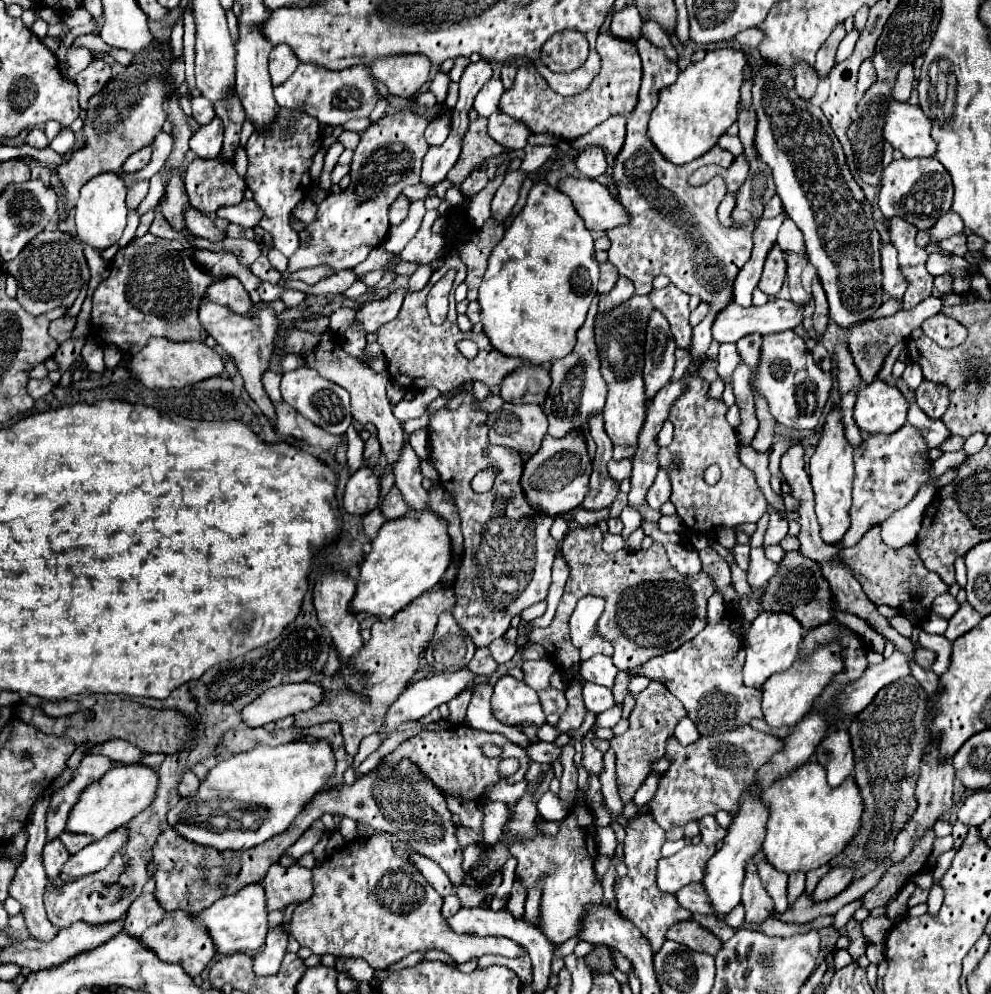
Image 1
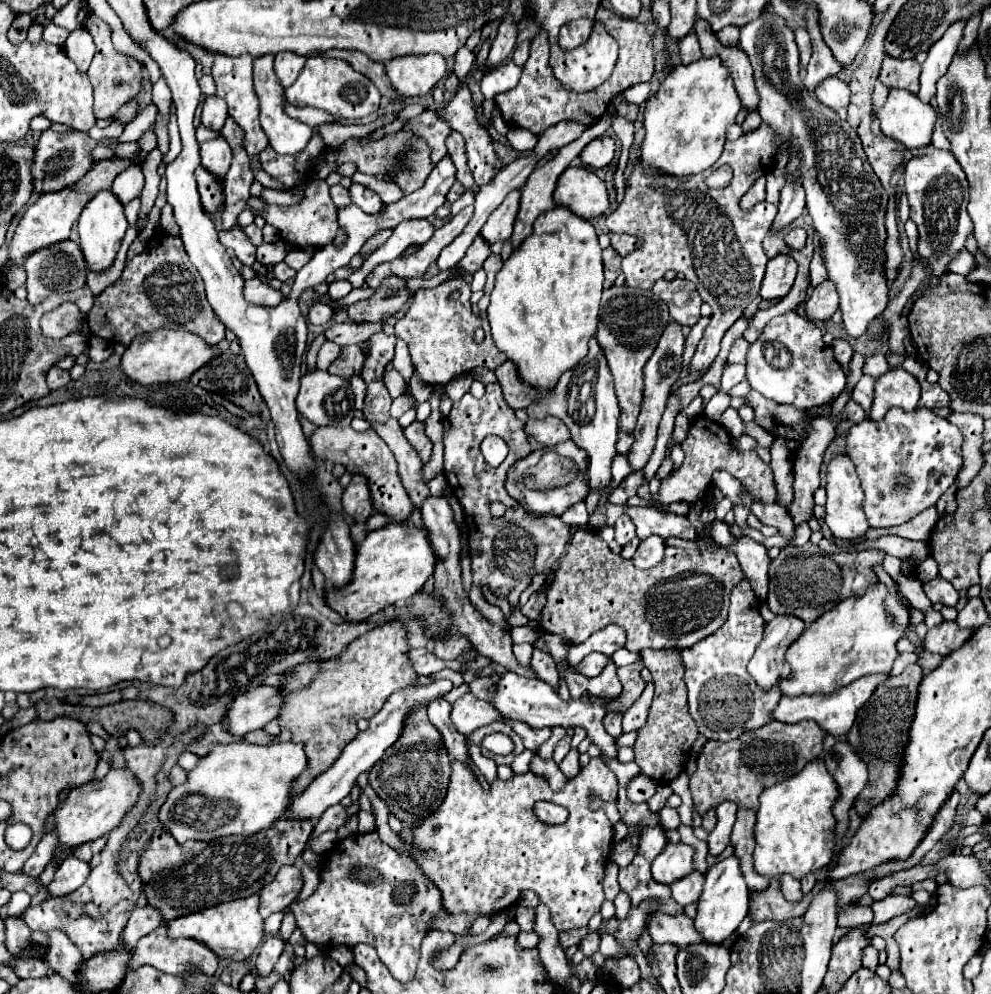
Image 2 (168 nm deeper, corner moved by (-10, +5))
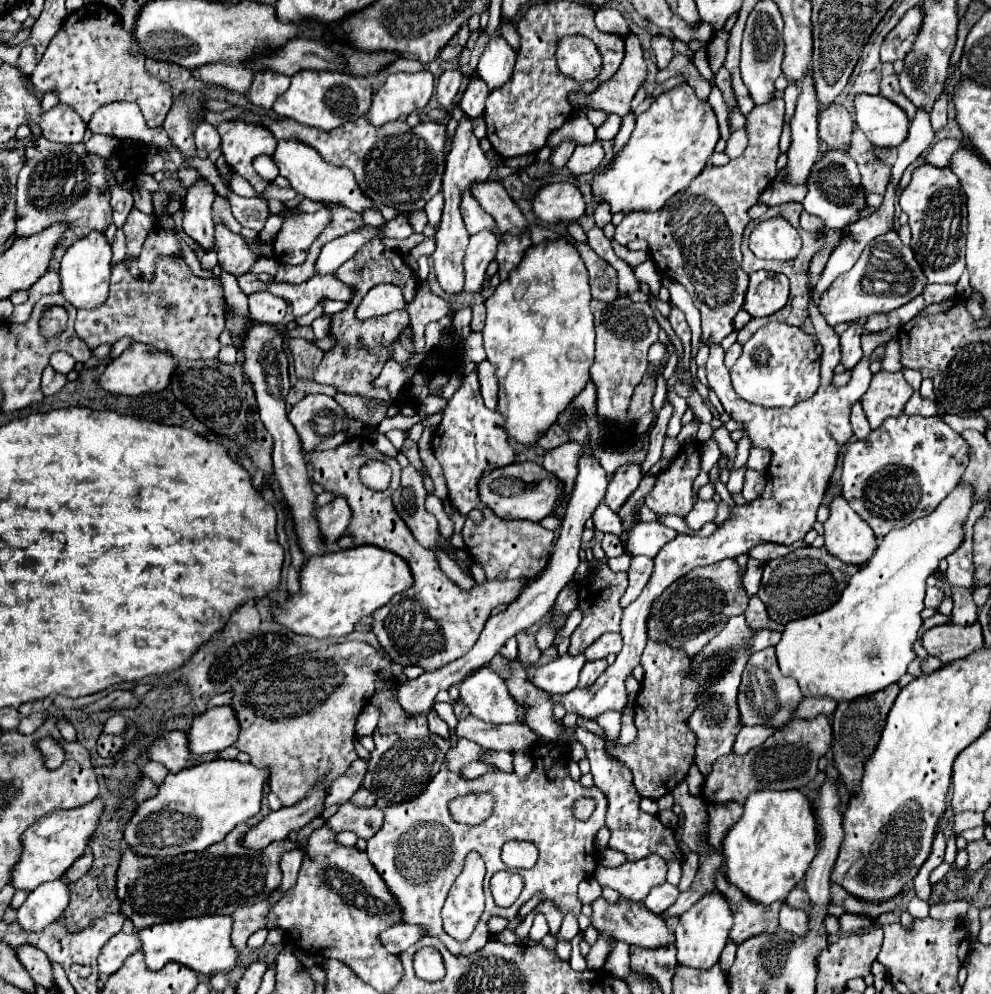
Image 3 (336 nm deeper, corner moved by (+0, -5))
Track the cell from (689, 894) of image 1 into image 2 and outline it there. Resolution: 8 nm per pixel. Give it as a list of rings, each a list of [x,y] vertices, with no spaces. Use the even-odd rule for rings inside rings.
[[[690,872],[686,878],[680,878],[678,882],[670,884],[670,892],[672,892],[674,902],[678,902],[680,906],[696,904],[700,898],[700,892],[702,892],[702,882],[704,882],[702,874]]]

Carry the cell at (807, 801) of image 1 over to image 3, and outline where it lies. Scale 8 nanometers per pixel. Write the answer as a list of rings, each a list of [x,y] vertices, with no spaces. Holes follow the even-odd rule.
[[[802,790],[752,792],[744,804],[742,818],[728,830],[728,836],[724,838],[726,878],[734,886],[738,886],[750,900],[756,900],[760,904],[784,902],[790,890],[804,878],[810,860],[816,856],[816,844],[818,844],[818,828],[814,810],[808,796]]]

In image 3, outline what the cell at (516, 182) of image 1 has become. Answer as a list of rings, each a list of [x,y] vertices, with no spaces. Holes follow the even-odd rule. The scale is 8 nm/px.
[[[482,230],[470,236],[470,244],[464,256],[464,270],[466,270],[464,290],[466,292],[478,294],[482,290],[486,268],[496,256],[496,246],[498,246],[498,238],[492,230]]]

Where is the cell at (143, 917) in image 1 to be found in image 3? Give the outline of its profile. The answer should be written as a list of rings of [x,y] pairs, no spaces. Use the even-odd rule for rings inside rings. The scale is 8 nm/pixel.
[[[118,932],[112,940],[108,940],[108,944],[102,948],[100,956],[98,956],[98,970],[102,976],[110,976],[112,972],[116,972],[124,960],[140,950],[142,944],[140,944],[140,936],[138,932],[132,932],[132,934],[126,934],[126,932]]]

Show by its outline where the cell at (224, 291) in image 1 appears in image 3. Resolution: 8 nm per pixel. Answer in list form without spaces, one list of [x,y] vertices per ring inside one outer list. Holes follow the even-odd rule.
[[[258,292],[248,296],[250,306],[250,318],[256,322],[268,322],[268,324],[280,324],[286,314],[286,300],[272,296],[268,292]]]

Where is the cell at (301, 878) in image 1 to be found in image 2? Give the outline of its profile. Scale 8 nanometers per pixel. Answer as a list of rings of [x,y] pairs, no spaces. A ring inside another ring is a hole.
[[[282,866],[274,882],[266,884],[260,890],[260,908],[262,918],[268,918],[272,912],[280,912],[290,906],[302,890],[302,874],[298,866]]]

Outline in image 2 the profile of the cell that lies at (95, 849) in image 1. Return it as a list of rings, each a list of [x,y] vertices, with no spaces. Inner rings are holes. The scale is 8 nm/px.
[[[68,856],[58,866],[58,870],[54,872],[52,882],[46,886],[46,892],[52,898],[68,896],[68,894],[72,894],[74,890],[78,890],[84,884],[88,874],[90,874],[90,864],[88,862],[82,862],[82,860],[74,858],[74,856]]]

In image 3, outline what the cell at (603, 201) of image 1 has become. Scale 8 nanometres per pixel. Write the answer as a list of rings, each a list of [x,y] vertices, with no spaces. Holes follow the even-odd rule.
[[[554,182],[536,194],[534,214],[546,224],[556,222],[576,222],[586,212],[586,202],[582,192],[570,182]]]

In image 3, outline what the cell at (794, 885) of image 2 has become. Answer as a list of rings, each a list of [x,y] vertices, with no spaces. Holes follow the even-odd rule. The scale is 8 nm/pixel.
[[[784,902],[782,908],[780,908],[780,928],[802,936],[804,930],[808,928],[808,914],[806,914],[804,910],[790,908],[790,906]]]

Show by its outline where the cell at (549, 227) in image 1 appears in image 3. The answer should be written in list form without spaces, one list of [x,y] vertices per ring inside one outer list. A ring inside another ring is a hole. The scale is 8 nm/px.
[[[566,238],[544,240],[526,250],[522,262],[502,280],[492,296],[486,300],[484,348],[486,358],[496,364],[500,380],[498,412],[506,418],[506,432],[522,444],[534,444],[540,432],[546,432],[556,416],[570,404],[590,378],[590,364],[594,352],[594,318],[590,312],[590,282],[588,270],[580,258],[578,248]],[[524,288],[522,294],[518,290]]]

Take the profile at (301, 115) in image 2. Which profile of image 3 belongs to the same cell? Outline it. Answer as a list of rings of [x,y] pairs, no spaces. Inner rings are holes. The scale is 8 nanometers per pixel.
[[[210,64],[204,68],[192,70],[192,74],[204,82],[220,84],[236,94],[242,94],[242,96],[246,96],[246,92],[250,90],[252,80],[254,80],[252,70],[248,70],[244,66],[230,66],[230,64]]]

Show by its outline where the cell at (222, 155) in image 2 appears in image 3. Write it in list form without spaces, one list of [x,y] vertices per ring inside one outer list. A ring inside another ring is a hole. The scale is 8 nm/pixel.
[[[202,178],[196,180],[188,192],[184,202],[184,232],[194,238],[202,248],[212,248],[212,232],[214,232],[214,218],[212,218],[212,204],[216,198],[214,186]]]

